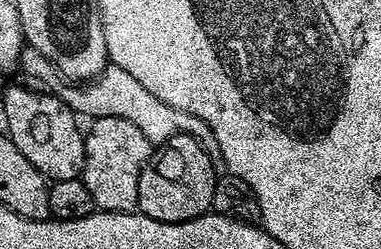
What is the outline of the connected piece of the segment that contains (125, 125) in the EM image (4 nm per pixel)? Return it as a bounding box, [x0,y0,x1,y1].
[80,117,152,211]

